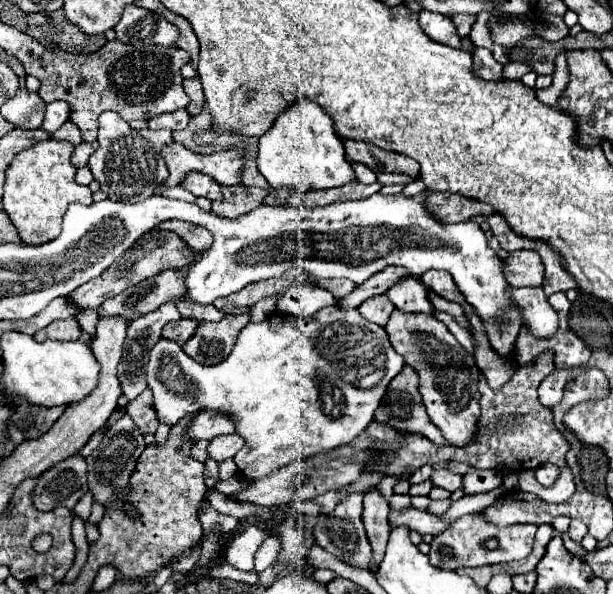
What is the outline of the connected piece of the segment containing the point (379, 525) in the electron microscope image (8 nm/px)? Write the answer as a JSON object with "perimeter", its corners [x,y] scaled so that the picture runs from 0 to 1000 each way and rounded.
{"perimeter":[[[602,827],[595,833],[592,843],[592,884],[608,924],[608,951],[602,955],[605,965],[615,961],[625,934],[628,934],[628,914],[635,907],[635,850],[628,847],[628,840],[622,840],[622,833],[615,833],[615,827]]]}

